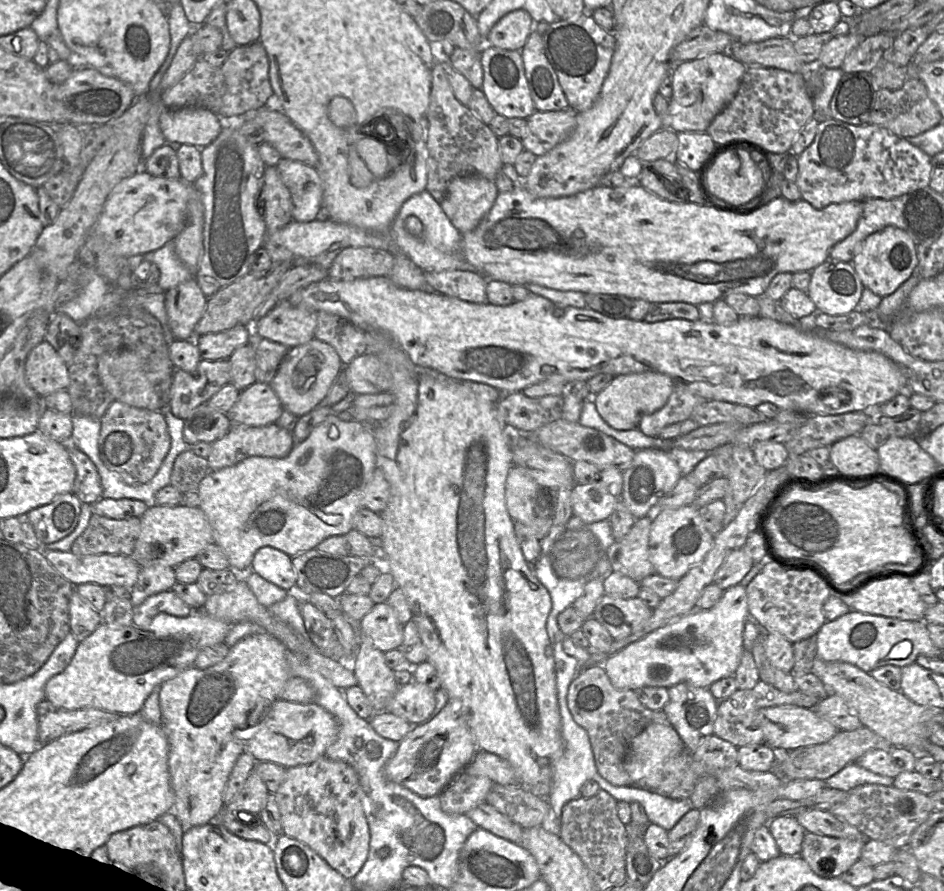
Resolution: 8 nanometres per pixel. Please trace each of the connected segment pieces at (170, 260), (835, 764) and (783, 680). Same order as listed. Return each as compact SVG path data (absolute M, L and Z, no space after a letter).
M169 242L157 250L127 258L131 271L144 260L155 264L159 268L160 277L157 284L163 291L194 278L194 275L176 255L173 242Z
M867 727L853 731L839 730L829 741L790 751L777 751L777 759L783 763L787 780L822 780L825 781L840 772L846 765L856 762L871 750L890 750L894 746Z
M759 633L750 652L753 656L759 679L782 692L793 692L798 690L791 673L784 672L774 667L766 657L767 636Z

